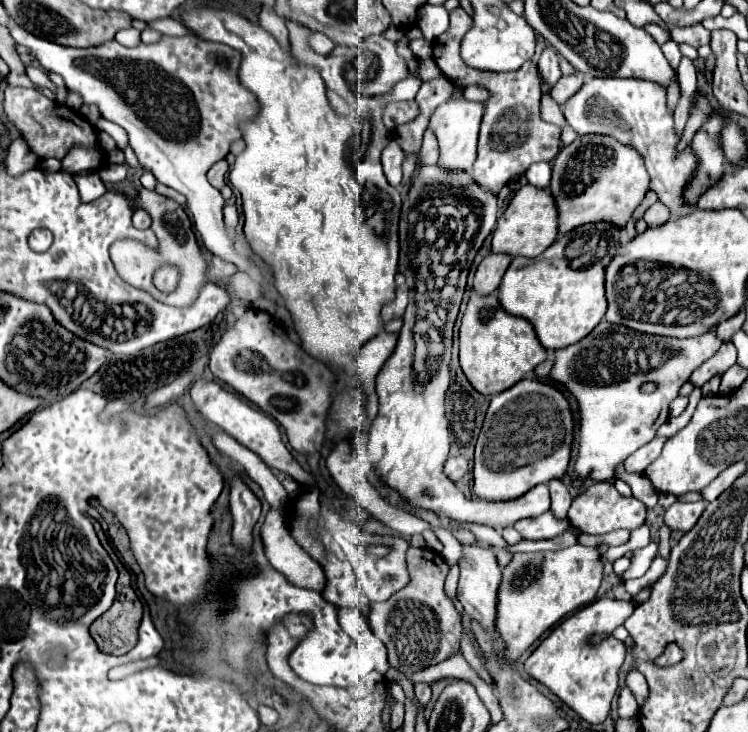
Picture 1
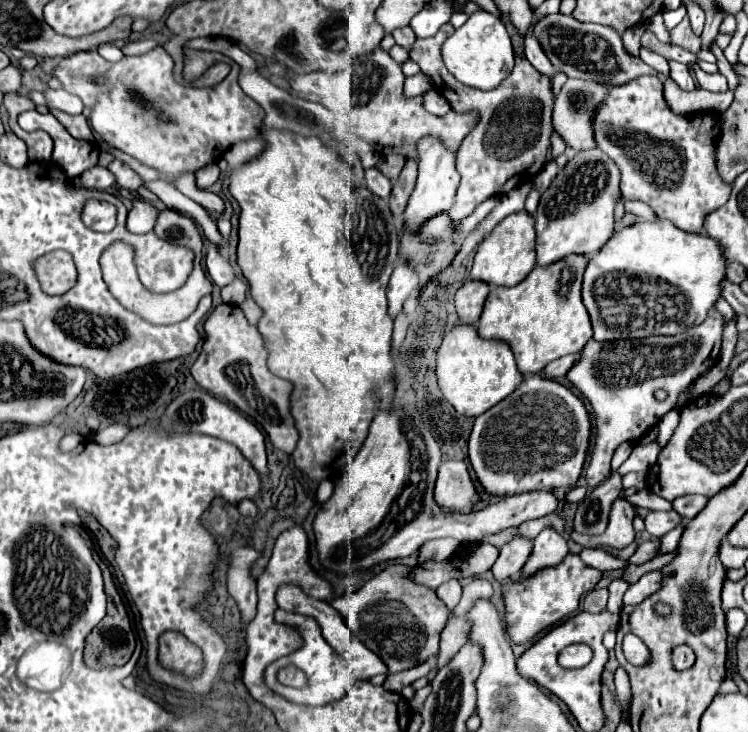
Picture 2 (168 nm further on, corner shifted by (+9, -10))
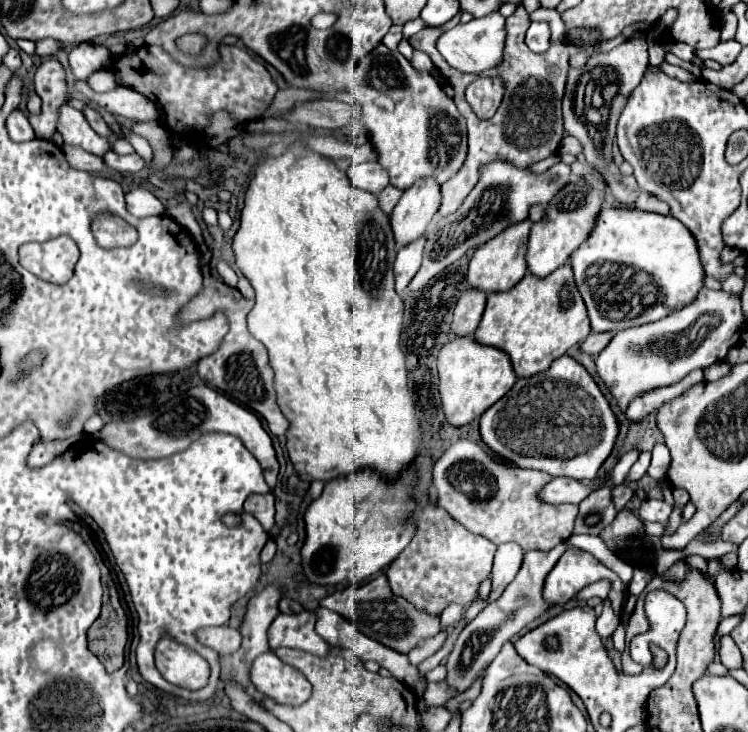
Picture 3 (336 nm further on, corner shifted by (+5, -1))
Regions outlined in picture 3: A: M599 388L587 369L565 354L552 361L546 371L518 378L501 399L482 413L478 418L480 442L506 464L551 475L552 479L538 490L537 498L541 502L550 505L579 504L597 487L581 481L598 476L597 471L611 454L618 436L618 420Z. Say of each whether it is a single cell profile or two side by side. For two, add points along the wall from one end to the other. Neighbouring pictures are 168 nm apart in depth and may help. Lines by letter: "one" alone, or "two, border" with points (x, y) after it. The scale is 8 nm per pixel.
A: two, border (552, 477), (568, 476), (580, 481)

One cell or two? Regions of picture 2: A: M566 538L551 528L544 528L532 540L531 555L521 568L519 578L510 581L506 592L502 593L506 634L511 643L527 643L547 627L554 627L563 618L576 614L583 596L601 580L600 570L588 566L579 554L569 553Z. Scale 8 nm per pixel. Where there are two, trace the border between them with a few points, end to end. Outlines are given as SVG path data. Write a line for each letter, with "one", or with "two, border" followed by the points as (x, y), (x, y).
A: two, border (570, 553), (553, 565), (543, 567), (528, 577), (519, 578)

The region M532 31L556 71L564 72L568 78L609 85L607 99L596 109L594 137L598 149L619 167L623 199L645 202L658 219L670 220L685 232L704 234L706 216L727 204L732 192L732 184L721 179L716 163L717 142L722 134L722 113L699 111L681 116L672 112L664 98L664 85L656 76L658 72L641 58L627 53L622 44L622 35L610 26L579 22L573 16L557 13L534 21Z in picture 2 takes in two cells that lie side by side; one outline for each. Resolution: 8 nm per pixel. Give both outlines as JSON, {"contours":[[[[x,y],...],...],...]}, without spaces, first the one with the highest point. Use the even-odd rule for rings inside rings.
{"contours":[[[[557,13],[534,21],[532,31],[556,71],[564,72],[568,78],[593,80],[613,87],[627,84],[639,76],[658,74],[641,58],[627,53],[622,35],[610,26],[579,22],[573,16]]],[[[656,75],[639,76],[639,78],[631,80],[631,82],[627,82],[627,84],[610,87],[607,99],[604,99],[604,101],[600,103],[599,109],[596,109],[594,116],[595,143],[598,149],[605,152],[605,154],[615,162],[616,166],[619,167],[621,172],[620,193],[624,200],[645,202],[645,204],[648,204],[655,212],[658,219],[670,220],[677,228],[685,232],[704,234],[704,220],[706,220],[706,216],[708,213],[714,212],[714,210],[718,210],[727,204],[732,192],[732,184],[728,184],[728,182],[724,182],[723,179],[721,179],[716,163],[717,142],[722,134],[722,113],[699,111],[694,114],[689,114],[688,116],[681,116],[676,112],[672,112],[664,98],[664,85],[657,77]]]]}

